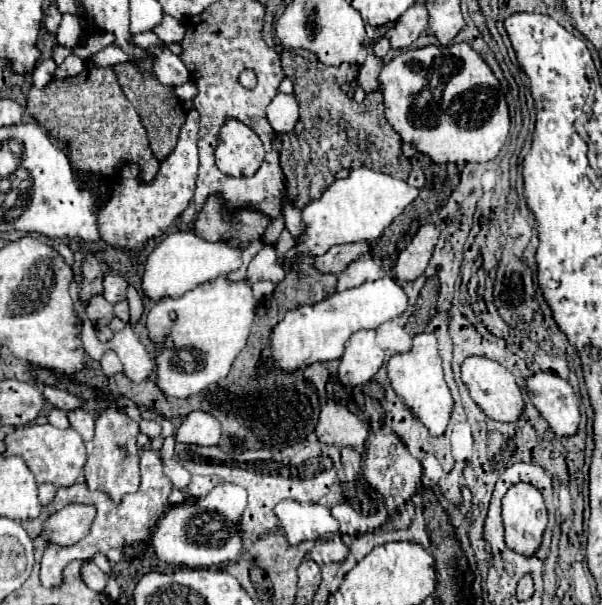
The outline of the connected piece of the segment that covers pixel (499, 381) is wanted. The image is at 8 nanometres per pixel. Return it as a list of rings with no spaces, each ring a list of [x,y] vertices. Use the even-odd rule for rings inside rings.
[[[469,356],[461,364],[461,380],[465,382],[469,396],[473,402],[491,418],[497,422],[515,422],[523,412],[523,396],[519,386],[515,384],[513,374],[501,366],[499,362],[493,362],[483,356]]]

